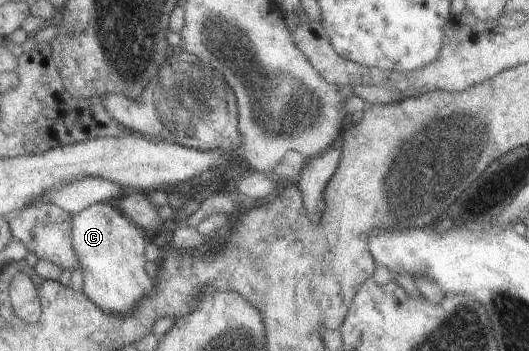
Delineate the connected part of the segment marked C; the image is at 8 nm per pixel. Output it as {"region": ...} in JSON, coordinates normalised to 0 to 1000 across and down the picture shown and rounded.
{"region":[[[187,575],[134,610],[134,709],[149,744],[155,783],[153,835],[206,897],[246,895],[255,863],[278,840],[291,798],[278,783],[270,726],[268,655],[250,638],[214,581]]]}

